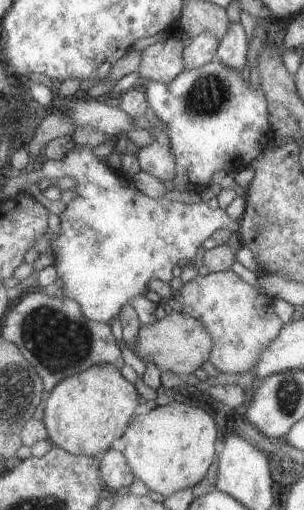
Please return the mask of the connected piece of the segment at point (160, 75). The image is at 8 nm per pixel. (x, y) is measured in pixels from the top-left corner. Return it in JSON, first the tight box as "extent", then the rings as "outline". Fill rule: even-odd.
{"extent":[137,34,183,83],"outline":[[[173,34],[157,41],[140,53],[137,69],[140,81],[171,83],[183,71],[183,45]]]}

